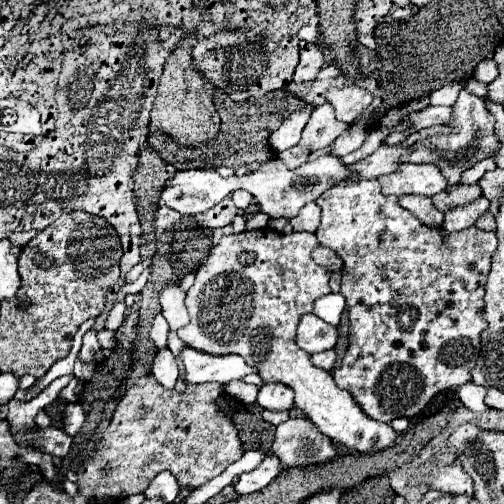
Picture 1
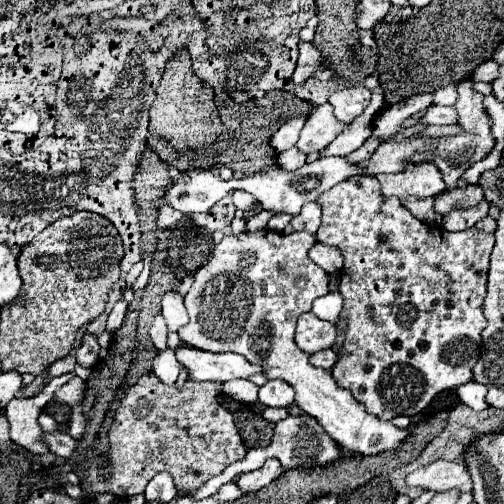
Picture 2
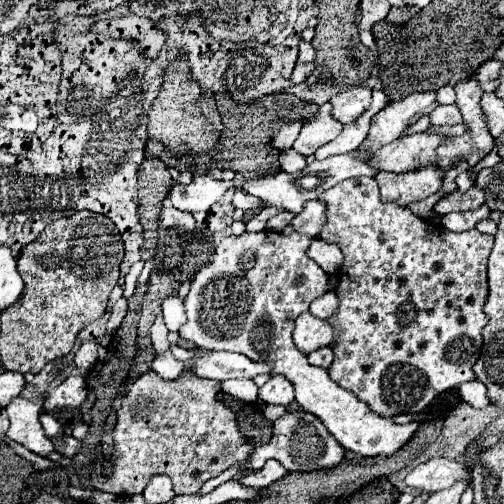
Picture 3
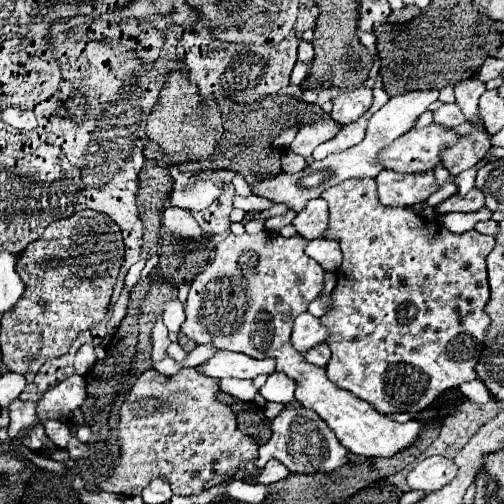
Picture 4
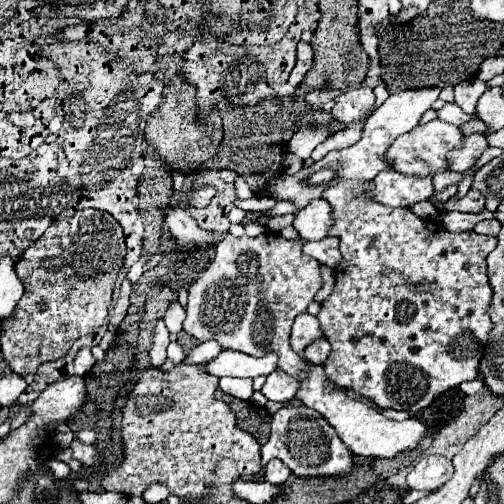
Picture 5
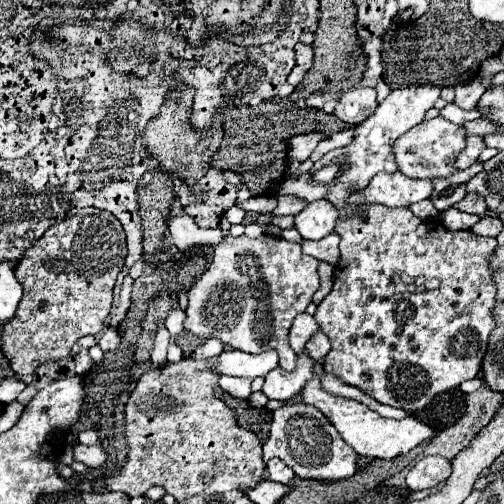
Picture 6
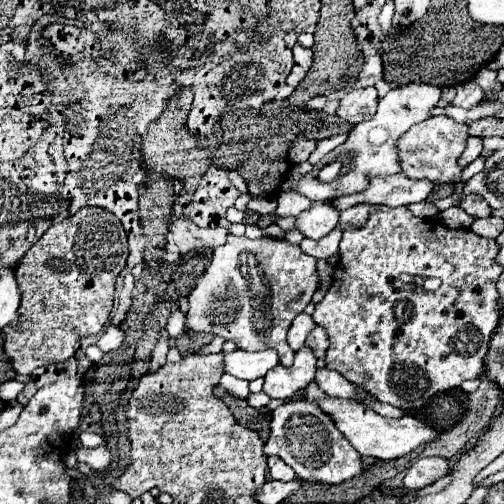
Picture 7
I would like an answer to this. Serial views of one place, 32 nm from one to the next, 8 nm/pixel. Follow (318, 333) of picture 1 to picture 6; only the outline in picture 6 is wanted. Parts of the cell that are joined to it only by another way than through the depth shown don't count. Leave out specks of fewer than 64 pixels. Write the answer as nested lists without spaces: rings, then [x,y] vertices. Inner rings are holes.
[[[298,314],[298,316],[294,318],[292,328],[290,328],[290,346],[292,346],[292,350],[294,350],[296,354],[300,354],[300,352],[304,350],[306,342],[308,342],[318,330],[320,330],[320,328],[318,328],[314,316],[310,316],[310,314]]]

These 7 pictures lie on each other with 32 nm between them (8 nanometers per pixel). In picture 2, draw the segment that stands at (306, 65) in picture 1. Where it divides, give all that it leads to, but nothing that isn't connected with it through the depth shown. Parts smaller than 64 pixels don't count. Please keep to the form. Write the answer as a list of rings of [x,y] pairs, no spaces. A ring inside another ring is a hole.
[[[300,42],[300,58],[298,58],[298,66],[292,74],[292,82],[302,84],[302,82],[310,80],[322,68],[322,64],[324,64],[324,60],[322,60],[320,50],[316,50],[316,46],[310,42]]]

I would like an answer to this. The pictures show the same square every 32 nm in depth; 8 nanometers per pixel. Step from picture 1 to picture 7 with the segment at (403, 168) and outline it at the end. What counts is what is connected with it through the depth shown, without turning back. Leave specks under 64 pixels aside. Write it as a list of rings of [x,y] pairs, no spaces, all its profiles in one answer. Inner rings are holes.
[[[404,174],[392,176],[376,176],[364,192],[342,196],[334,204],[338,210],[346,210],[356,204],[384,204],[384,206],[408,206],[414,202],[422,202],[430,196],[434,184],[428,180],[412,180]]]

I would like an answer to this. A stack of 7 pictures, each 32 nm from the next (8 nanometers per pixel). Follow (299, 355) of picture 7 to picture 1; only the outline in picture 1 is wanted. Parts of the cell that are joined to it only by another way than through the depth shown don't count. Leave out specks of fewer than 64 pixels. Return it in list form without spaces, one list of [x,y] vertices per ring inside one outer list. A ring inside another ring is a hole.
[[[264,384],[258,394],[258,404],[272,412],[290,410],[294,404],[294,392],[284,384]]]

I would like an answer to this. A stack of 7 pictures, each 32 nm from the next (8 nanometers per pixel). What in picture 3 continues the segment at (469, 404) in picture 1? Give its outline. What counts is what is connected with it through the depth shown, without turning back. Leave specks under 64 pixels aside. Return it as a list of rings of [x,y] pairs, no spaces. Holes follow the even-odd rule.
[[[472,380],[472,382],[462,384],[462,386],[458,388],[458,392],[460,392],[460,398],[462,398],[466,404],[474,406],[474,408],[484,408],[484,406],[490,404],[490,402],[488,402],[488,396],[486,396],[486,386],[484,386],[482,382],[478,382],[478,380]]]

